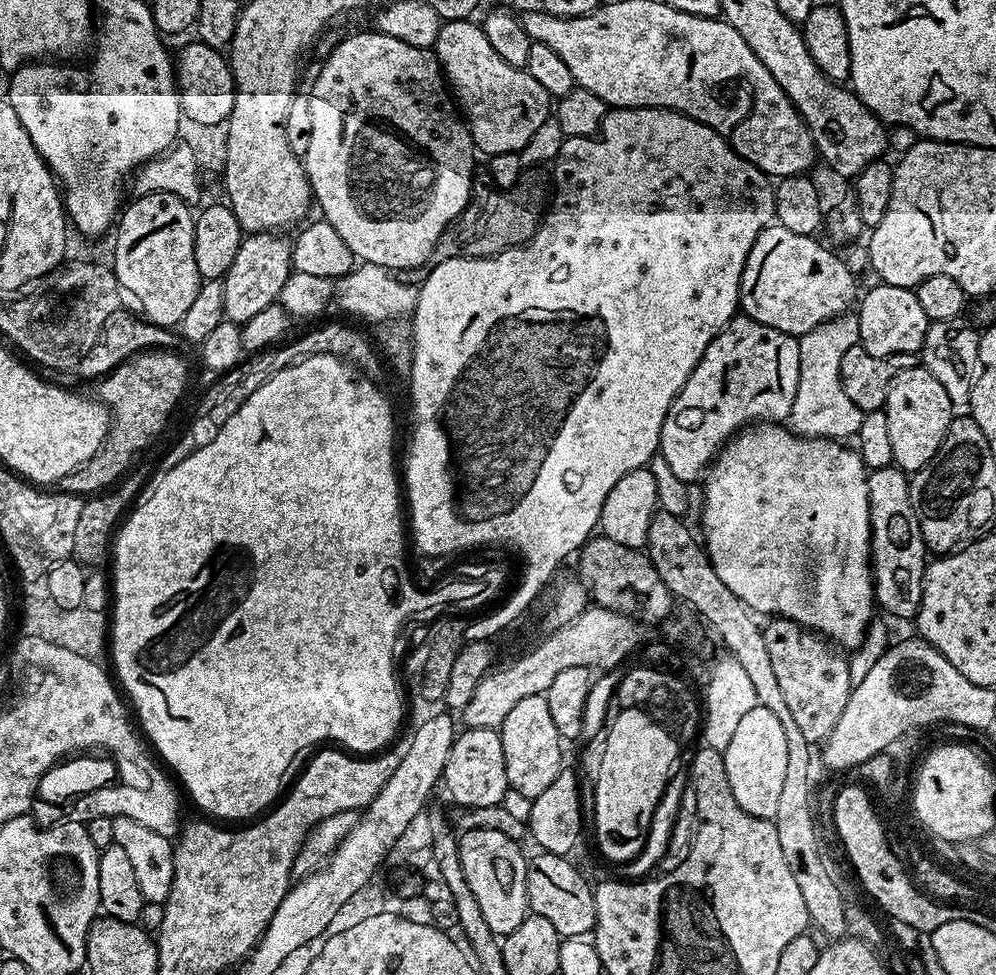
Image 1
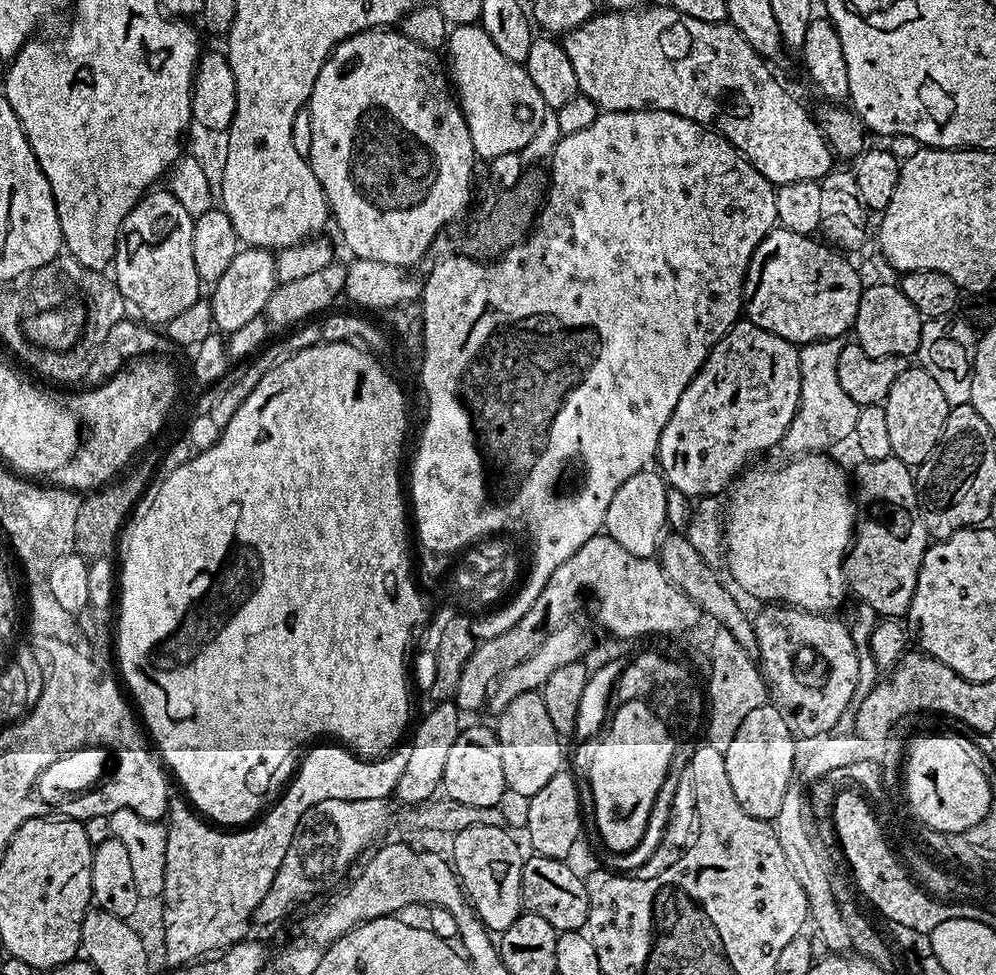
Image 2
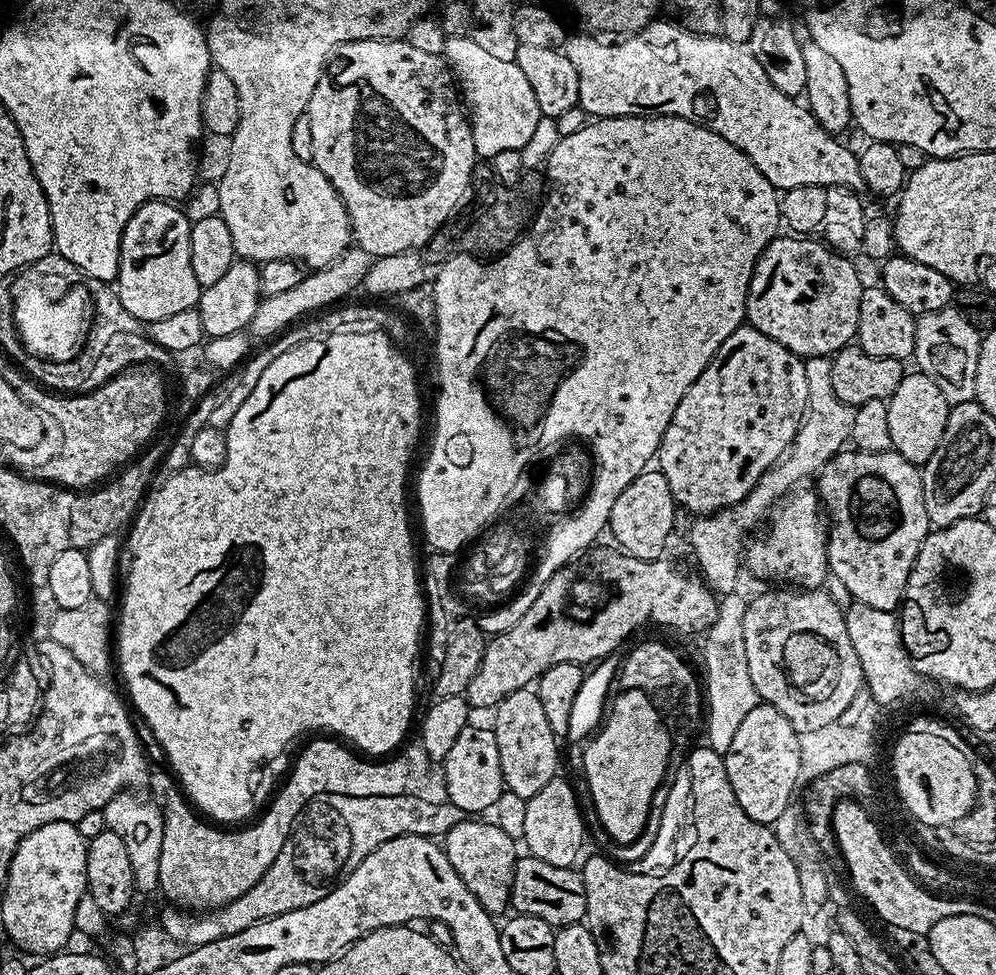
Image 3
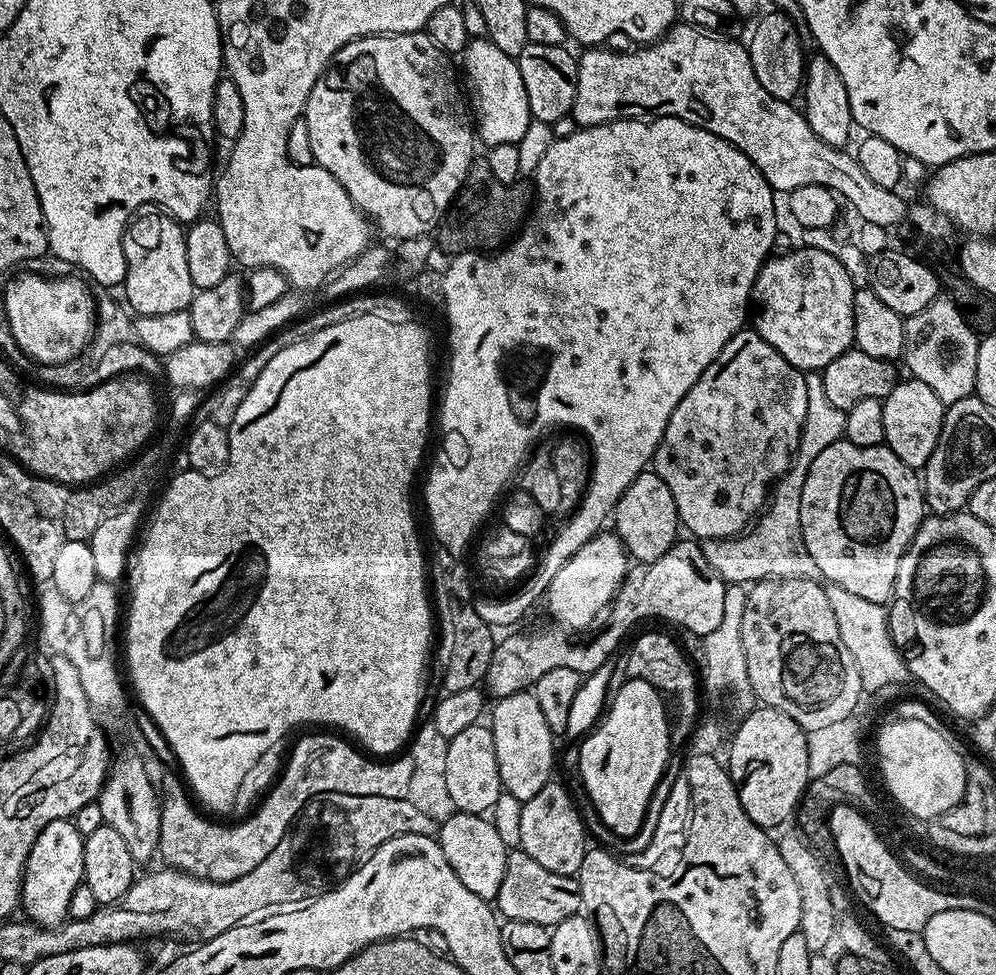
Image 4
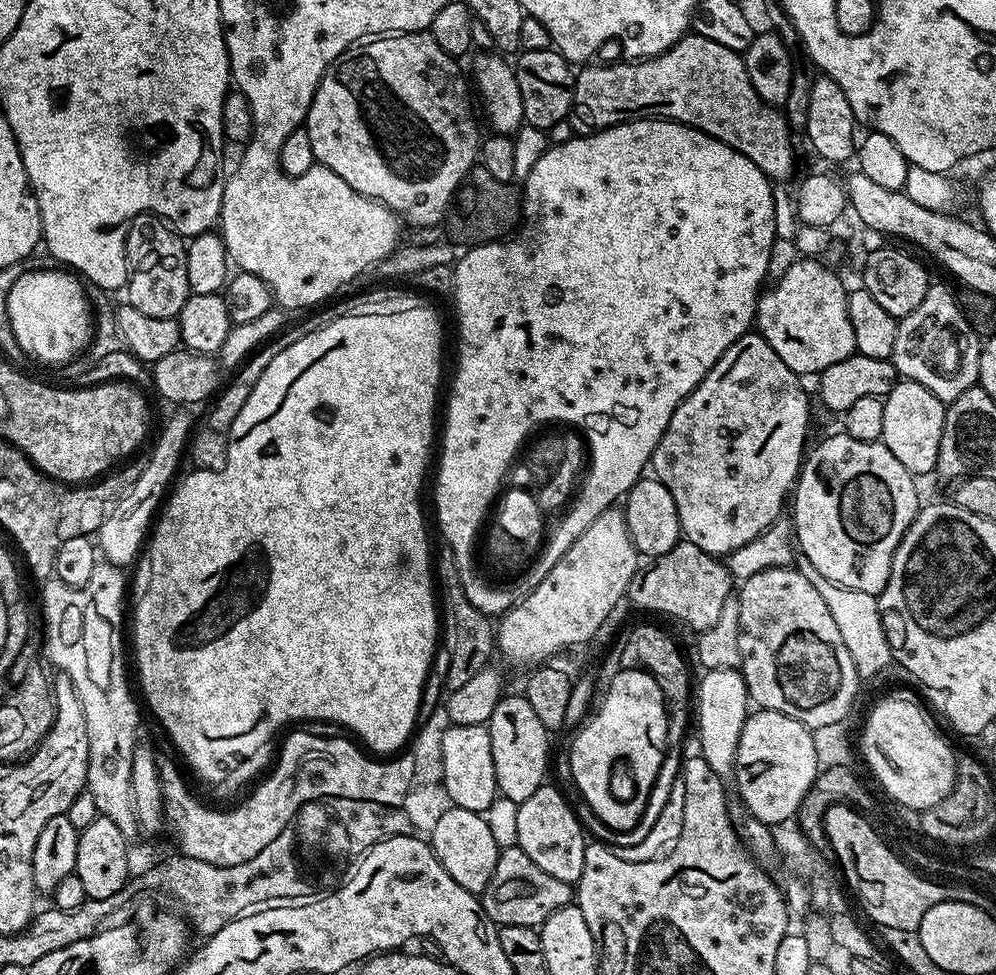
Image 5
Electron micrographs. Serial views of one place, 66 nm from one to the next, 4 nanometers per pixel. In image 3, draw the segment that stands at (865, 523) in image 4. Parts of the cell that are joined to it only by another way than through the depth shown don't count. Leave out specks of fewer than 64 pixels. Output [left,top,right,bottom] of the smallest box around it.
[818,450,930,613]

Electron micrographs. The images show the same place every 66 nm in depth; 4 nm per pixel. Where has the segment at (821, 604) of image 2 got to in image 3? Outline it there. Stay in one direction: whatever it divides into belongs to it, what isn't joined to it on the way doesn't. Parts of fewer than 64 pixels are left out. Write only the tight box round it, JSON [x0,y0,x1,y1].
[746,486,830,590]

